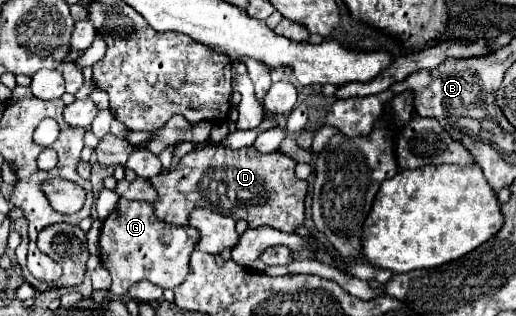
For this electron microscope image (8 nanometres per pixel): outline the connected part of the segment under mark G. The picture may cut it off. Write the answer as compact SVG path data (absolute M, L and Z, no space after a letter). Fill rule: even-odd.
M120 197L116 209L106 217L100 231L100 261L110 271L110 291L118 297L126 295L128 287L142 279L162 289L174 289L186 279L188 261L198 239L198 229L178 227L158 219L152 203Z

